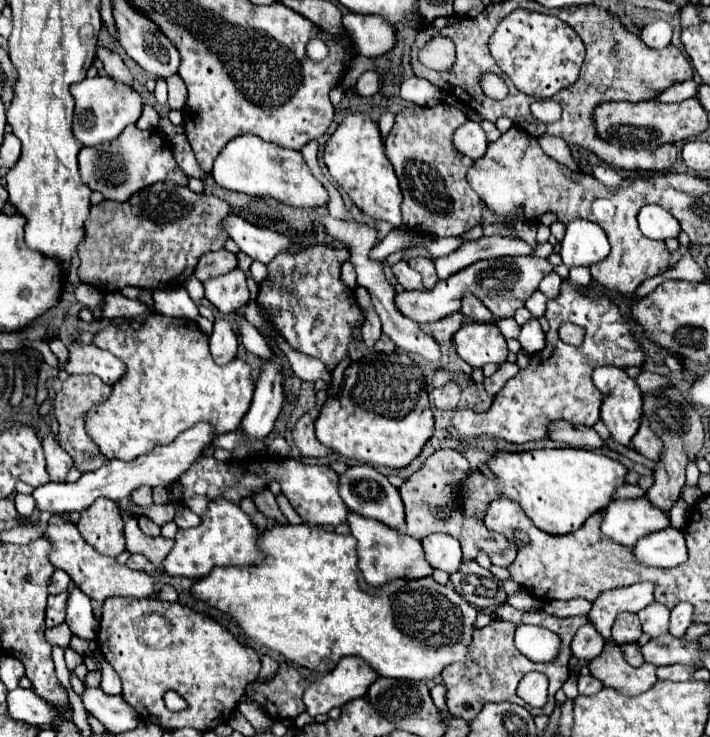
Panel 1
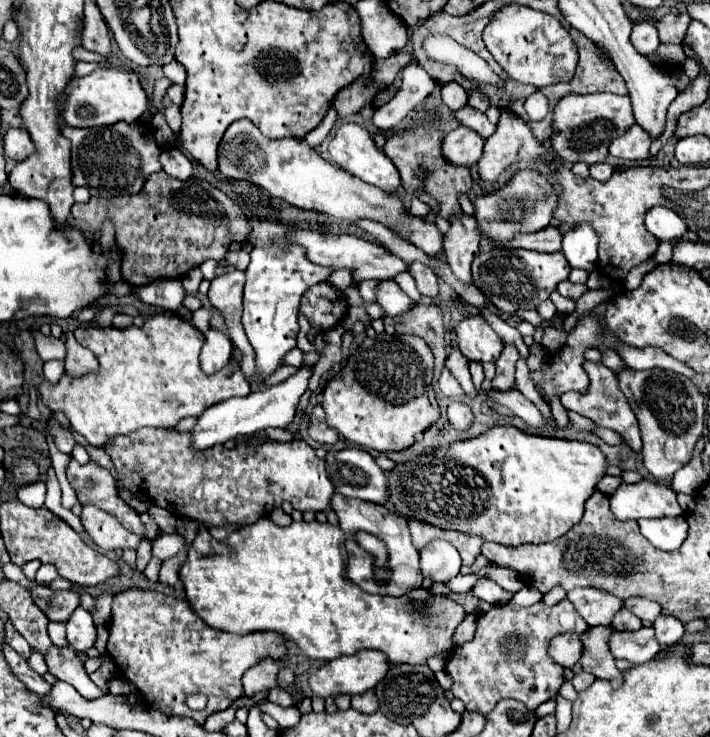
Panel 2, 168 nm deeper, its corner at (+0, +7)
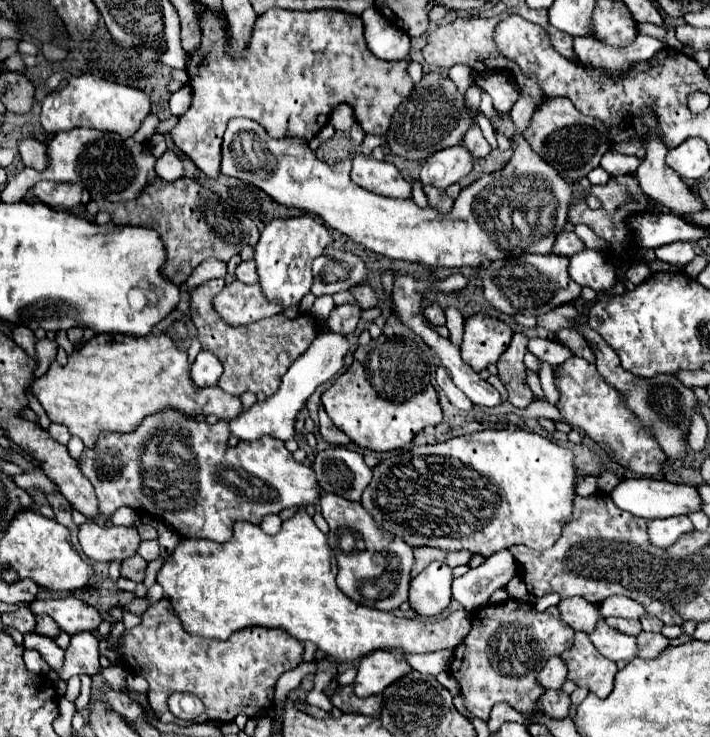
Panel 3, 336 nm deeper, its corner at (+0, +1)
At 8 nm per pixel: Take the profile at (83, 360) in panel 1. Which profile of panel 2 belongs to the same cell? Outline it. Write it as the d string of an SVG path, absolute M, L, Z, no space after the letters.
M39 329L33 331L33 339L35 339L35 349L39 353L39 357L43 361L49 361L49 359L65 359L65 343L61 339L55 339L55 337L45 337Z

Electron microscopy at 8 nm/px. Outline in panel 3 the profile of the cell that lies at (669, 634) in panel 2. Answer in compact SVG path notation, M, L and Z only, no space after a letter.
M641 631L639 635L639 657L645 657L645 659L651 659L651 657L657 657L667 645L669 645L669 637L661 635L661 633L647 633L647 631Z

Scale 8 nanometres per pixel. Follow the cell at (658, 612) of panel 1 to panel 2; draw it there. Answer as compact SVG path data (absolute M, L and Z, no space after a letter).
M627 599L625 601L625 607L635 613L641 621L655 621L659 615L661 615L661 607L659 603L655 601L649 601L649 599Z

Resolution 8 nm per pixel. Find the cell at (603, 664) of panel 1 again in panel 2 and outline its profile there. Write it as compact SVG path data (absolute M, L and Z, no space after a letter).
M589 627L581 639L583 639L583 655L579 659L579 665L583 671L593 673L597 679L609 681L613 687L619 687L623 683L623 675L615 665L615 657L609 651L607 645L607 627Z

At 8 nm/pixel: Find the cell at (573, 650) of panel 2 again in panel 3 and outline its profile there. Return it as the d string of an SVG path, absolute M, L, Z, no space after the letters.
M549 657L549 661L545 663L545 667L539 673L539 683L545 689L559 689L563 685L563 681L567 679L567 665L561 657Z

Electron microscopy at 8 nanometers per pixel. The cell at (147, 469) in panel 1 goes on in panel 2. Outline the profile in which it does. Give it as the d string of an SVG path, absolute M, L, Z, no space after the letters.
M303 365L297 369L297 373L293 373L291 377L287 377L285 381L263 389L259 393L249 393L247 397L233 397L227 399L223 403L217 403L215 407L209 407L197 421L197 425L193 427L193 445L195 449L207 449L213 447L217 443L225 443L229 439L241 437L241 435L253 435L257 431L269 429L269 427L287 427L293 417L295 417L295 409L297 403L301 399L301 395L307 391L307 383L309 377L313 375L313 367Z

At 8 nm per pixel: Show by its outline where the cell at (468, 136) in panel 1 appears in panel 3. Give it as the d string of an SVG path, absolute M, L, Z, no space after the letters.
M453 145L443 151L433 153L421 167L421 183L433 185L437 189L447 189L449 185L467 177L473 169L473 155L463 145Z

